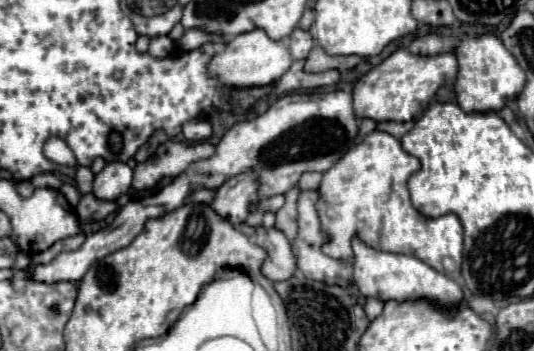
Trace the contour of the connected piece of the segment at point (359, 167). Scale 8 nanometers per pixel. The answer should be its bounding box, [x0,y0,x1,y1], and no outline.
[317,130,463,272]

